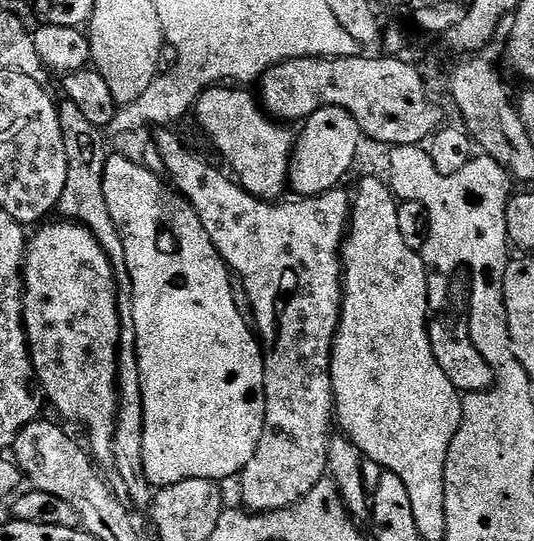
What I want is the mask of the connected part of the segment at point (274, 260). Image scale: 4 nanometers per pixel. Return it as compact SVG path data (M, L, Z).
M161 126L154 131L157 133L153 140L157 143L157 156L165 167L164 175L196 210L199 222L203 222L203 230L207 230L221 259L236 275L237 272L241 275L241 284L253 307L252 319L265 347L265 429L253 460L247 462L241 471L240 503L252 513L274 512L299 502L299 498L307 495L327 476L331 439L329 423L332 425L335 420L329 358L333 355L333 338L337 335L337 324L341 320L343 299L341 254L337 250L329 252L329 228L343 230L348 227L351 200L348 195L337 196L336 191L331 191L324 192L322 196L294 199L294 204L267 206L266 201L252 196L224 171L221 173L203 157L189 152L188 146L173 131L169 126Z

